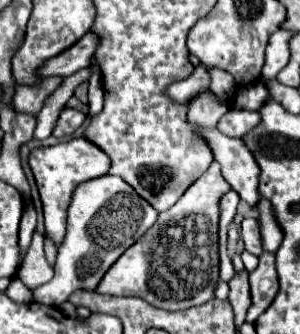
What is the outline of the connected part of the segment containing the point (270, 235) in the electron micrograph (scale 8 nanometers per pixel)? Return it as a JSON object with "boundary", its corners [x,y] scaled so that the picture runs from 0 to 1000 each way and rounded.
{"boundary":[[[870,593],[857,605],[863,635],[863,677],[870,677],[870,719],[877,719],[877,749],[883,754],[917,754],[943,719],[943,695],[923,671],[923,659],[910,659],[910,629],[897,623],[897,605],[883,593]]]}

